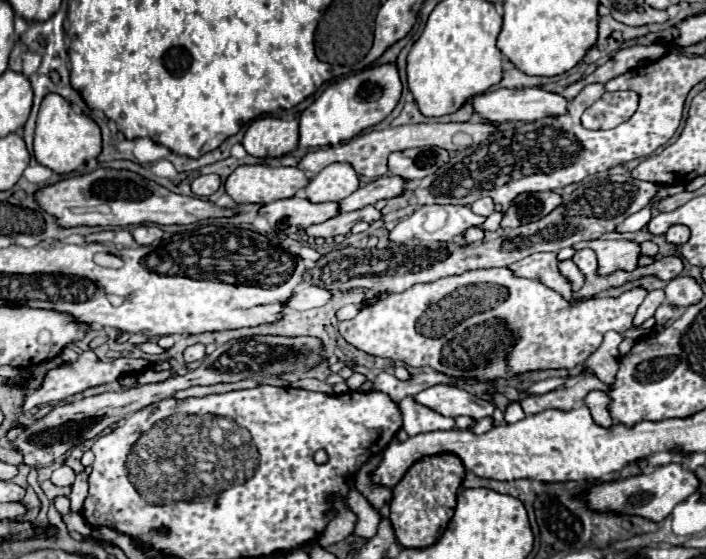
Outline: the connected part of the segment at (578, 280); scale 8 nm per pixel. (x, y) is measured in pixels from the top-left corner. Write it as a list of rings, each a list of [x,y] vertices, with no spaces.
[[[572,260],[558,262],[558,268],[562,275],[566,277],[572,285],[573,291],[578,291],[584,285],[585,278]]]

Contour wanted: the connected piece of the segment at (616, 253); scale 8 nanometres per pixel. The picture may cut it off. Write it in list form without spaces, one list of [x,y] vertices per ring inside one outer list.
[[[614,234],[602,236],[592,242],[579,242],[573,245],[576,250],[586,247],[592,248],[598,256],[598,276],[610,276],[618,270],[634,270],[636,266],[647,266],[656,260],[640,254],[640,242]]]

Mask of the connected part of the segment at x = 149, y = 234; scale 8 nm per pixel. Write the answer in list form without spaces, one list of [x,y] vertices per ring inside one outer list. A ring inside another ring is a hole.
[[[138,226],[134,232],[132,232],[132,236],[134,236],[134,240],[138,242],[138,244],[142,244],[142,246],[146,246],[146,244],[158,244],[160,240],[162,240],[162,230],[158,228],[158,226]]]

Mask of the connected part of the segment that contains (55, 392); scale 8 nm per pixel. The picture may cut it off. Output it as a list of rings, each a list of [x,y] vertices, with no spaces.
[[[86,350],[74,364],[68,364],[68,366],[62,366],[62,368],[56,368],[56,370],[50,370],[44,378],[44,384],[42,388],[34,390],[28,394],[26,402],[24,402],[24,412],[30,412],[32,408],[38,408],[40,404],[52,404],[52,402],[62,402],[66,400],[68,396],[74,396],[86,388],[92,388],[92,386],[100,386],[100,384],[108,384],[108,382],[114,382],[118,380],[120,376],[124,374],[140,374],[148,368],[148,362],[146,360],[134,360],[134,358],[118,358],[118,360],[112,360],[112,362],[102,362],[98,360],[98,356],[92,352],[92,350]]]

